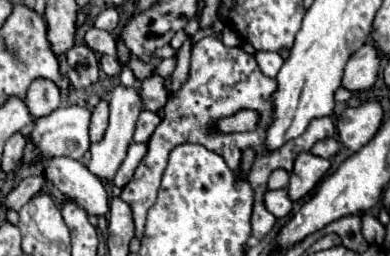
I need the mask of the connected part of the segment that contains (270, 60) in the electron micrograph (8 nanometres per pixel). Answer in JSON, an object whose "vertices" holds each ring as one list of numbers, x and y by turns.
{"vertices":[[258,51,254,57,256,57,260,71,268,77,276,77,278,69,282,67,282,61,284,61,278,53,272,53,272,51]]}

